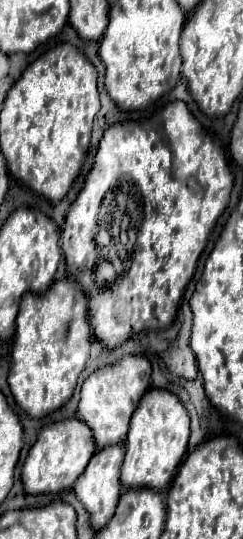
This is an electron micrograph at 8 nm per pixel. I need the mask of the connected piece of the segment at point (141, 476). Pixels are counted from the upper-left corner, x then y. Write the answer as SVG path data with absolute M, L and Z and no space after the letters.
M164 389L146 391L130 421L120 481L130 489L136 487L148 487L156 491L168 489L186 455L188 437L190 437L190 417L180 399Z

